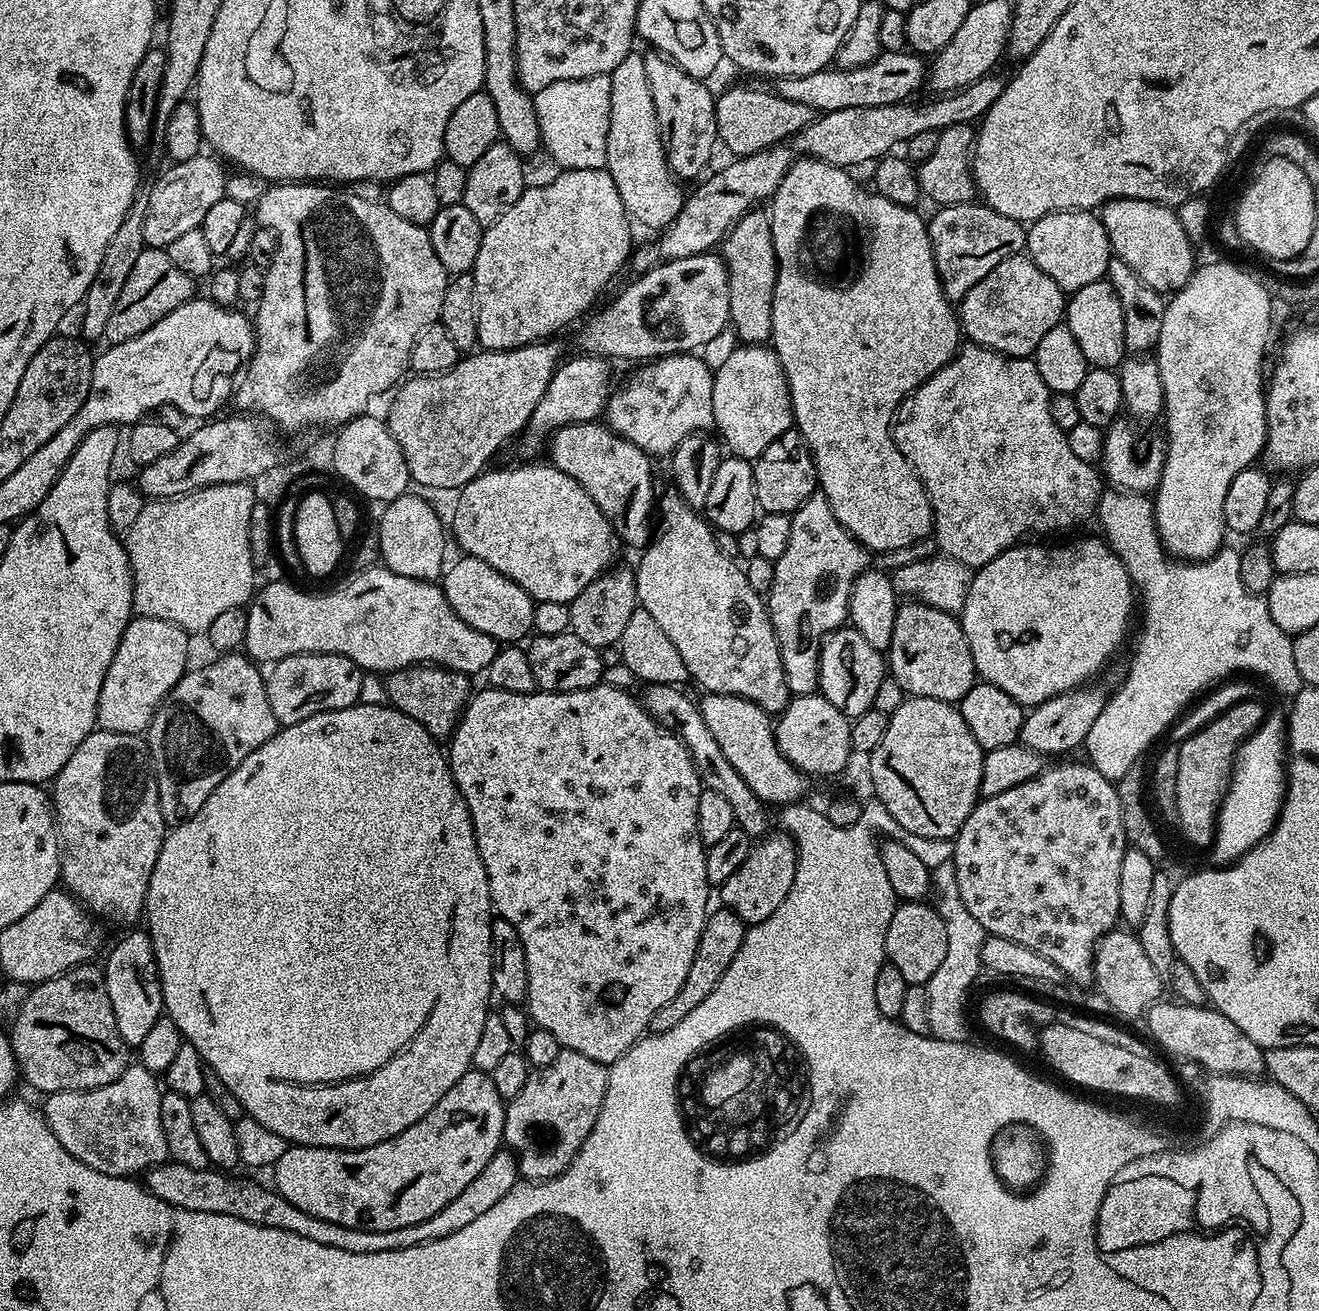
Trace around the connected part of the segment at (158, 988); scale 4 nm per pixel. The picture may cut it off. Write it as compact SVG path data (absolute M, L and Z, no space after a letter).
M128 930L124 937L112 948L108 961L102 964L106 978L106 994L110 994L110 1006L114 1006L114 1022L118 1022L118 1034L128 1044L129 1049L139 1049L146 1034L154 1027L154 1022L165 1015L164 999L160 975L156 965L156 955L147 931Z

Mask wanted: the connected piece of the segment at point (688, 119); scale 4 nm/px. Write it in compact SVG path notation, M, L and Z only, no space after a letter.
M645 51L643 57L646 62L646 78L650 82L650 95L654 97L654 114L658 114L658 130L662 134L668 168L672 175L681 181L695 181L705 175L704 167L711 162L712 151L718 148L714 92L704 85L707 83L701 77L686 74L682 66L678 66L658 51Z

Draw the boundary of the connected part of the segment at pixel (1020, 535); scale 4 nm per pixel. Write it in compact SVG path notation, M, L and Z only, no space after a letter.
M965 343L955 358L946 366L937 370L922 386L918 386L896 411L896 419L892 426L892 437L898 450L912 463L912 469L920 475L926 494L930 498L932 515L934 517L934 540L940 543L939 551L946 556L953 556L958 562L969 566L979 566L990 562L998 554L1008 548L1014 548L1021 543L1031 532L1064 532L1083 520L1093 519L1094 513L1100 506L1100 493L1102 491L1102 476L1093 465L1082 462L1070 450L1068 434L1056 425L1050 416L1050 398L1046 382L1042 382L1042 374L1038 374L1035 359L1023 356L1004 356L995 352L993 348L984 348L981 344Z

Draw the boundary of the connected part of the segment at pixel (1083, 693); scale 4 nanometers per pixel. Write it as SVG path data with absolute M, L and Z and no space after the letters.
M1092 687L1074 688L1071 692L1063 692L1046 702L1035 705L1025 715L1019 743L1025 744L1027 748L1045 758L1060 756L1063 752L1074 751L1075 748L1079 749L1084 743L1086 734L1090 734L1090 726L1094 726L1098 714L1102 714L1106 706L1106 692Z

